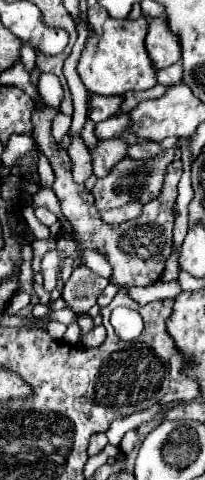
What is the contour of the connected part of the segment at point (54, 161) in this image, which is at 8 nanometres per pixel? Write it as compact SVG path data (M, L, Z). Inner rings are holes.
M48 104L42 106L34 106L32 112L32 136L38 144L38 150L50 160L52 170L54 170L54 192L60 200L62 212L64 216L70 220L70 224L74 226L76 238L80 240L82 246L90 248L90 250L104 250L108 256L108 262L114 270L114 282L116 284L128 284L128 286L150 286L156 280L160 280L162 272L164 272L164 264L172 254L172 226L174 226L174 200L176 200L176 186L180 182L182 176L182 162L180 158L174 158L174 162L168 166L166 178L164 178L164 188L160 192L160 196L152 202L148 202L142 208L142 214L130 222L118 224L118 226L110 226L104 224L96 206L94 206L94 198L92 192L84 186L84 184L76 184L74 176L72 176L72 160L68 156L68 150L60 148L58 142L52 138L52 120L56 118L58 108L52 108Z

